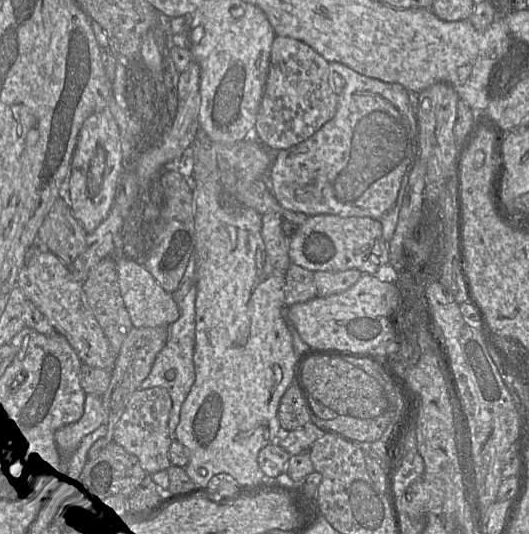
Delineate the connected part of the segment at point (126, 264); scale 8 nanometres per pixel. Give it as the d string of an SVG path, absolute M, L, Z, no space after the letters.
M129 250L124 251L116 259L116 271L121 296L133 327L168 326L179 318L179 307L173 299L172 294L166 292L159 285L153 275Z

